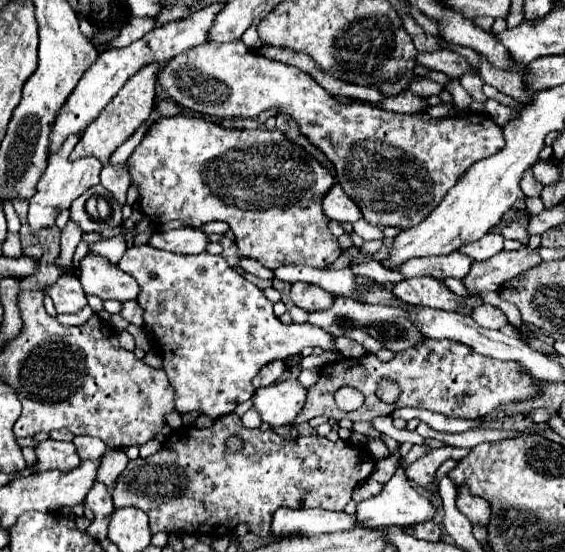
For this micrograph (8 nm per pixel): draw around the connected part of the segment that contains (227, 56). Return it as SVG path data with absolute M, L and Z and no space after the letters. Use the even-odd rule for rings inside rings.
M207 41L197 45L173 57L159 71L157 81L163 93L179 107L203 115L219 119L255 119L267 109L277 109L277 113L289 115L299 133L305 135L317 149L321 149L323 155L335 165L341 187L359 205L363 219L371 225L393 225L409 229L421 223L475 161L489 157L505 143L501 141L501 127L485 113L471 111L467 115L435 119L427 113L391 113L367 101L341 103L331 93L327 93L309 73L253 53L243 45L243 41Z

